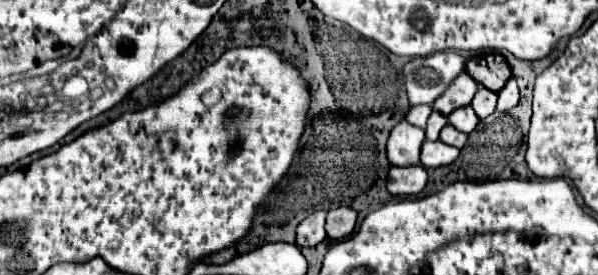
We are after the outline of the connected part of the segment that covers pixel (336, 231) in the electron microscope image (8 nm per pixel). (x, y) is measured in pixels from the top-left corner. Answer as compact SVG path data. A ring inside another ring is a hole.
M349 207L331 209L327 213L327 221L325 221L327 237L333 239L333 241L339 241L339 239L353 233L355 223L357 223L357 213L353 209L349 209Z

